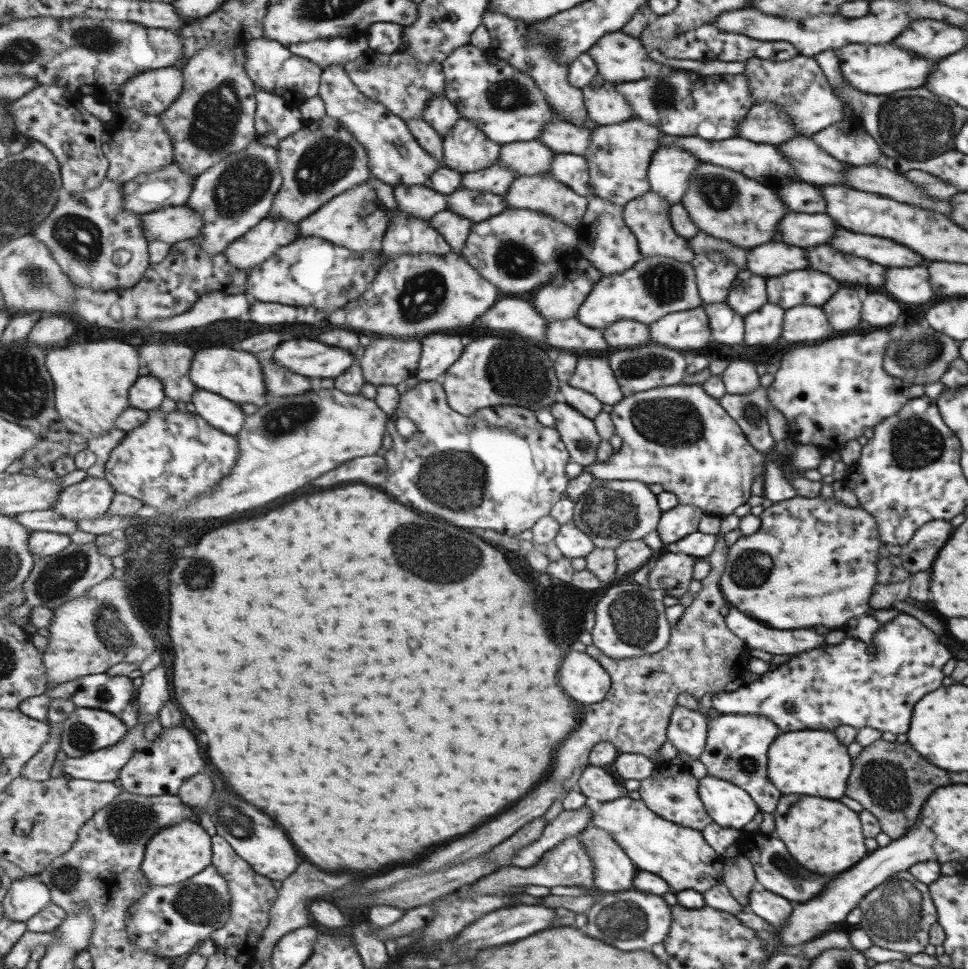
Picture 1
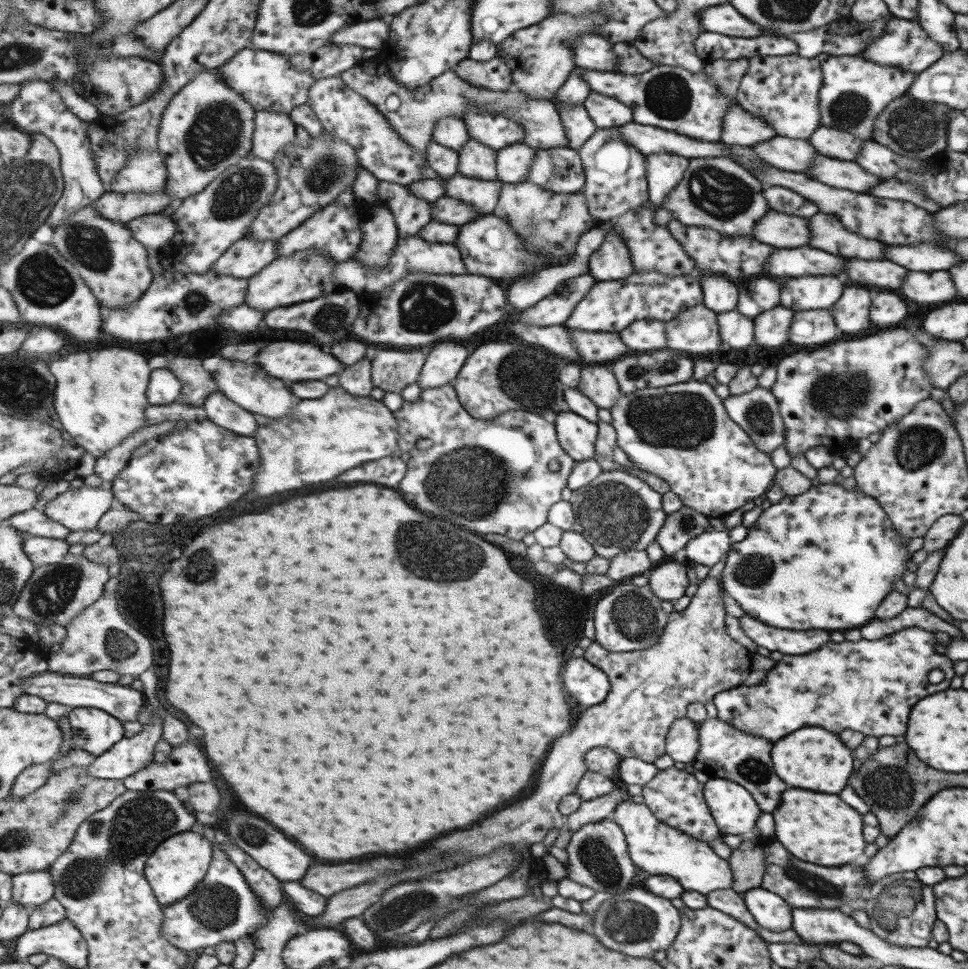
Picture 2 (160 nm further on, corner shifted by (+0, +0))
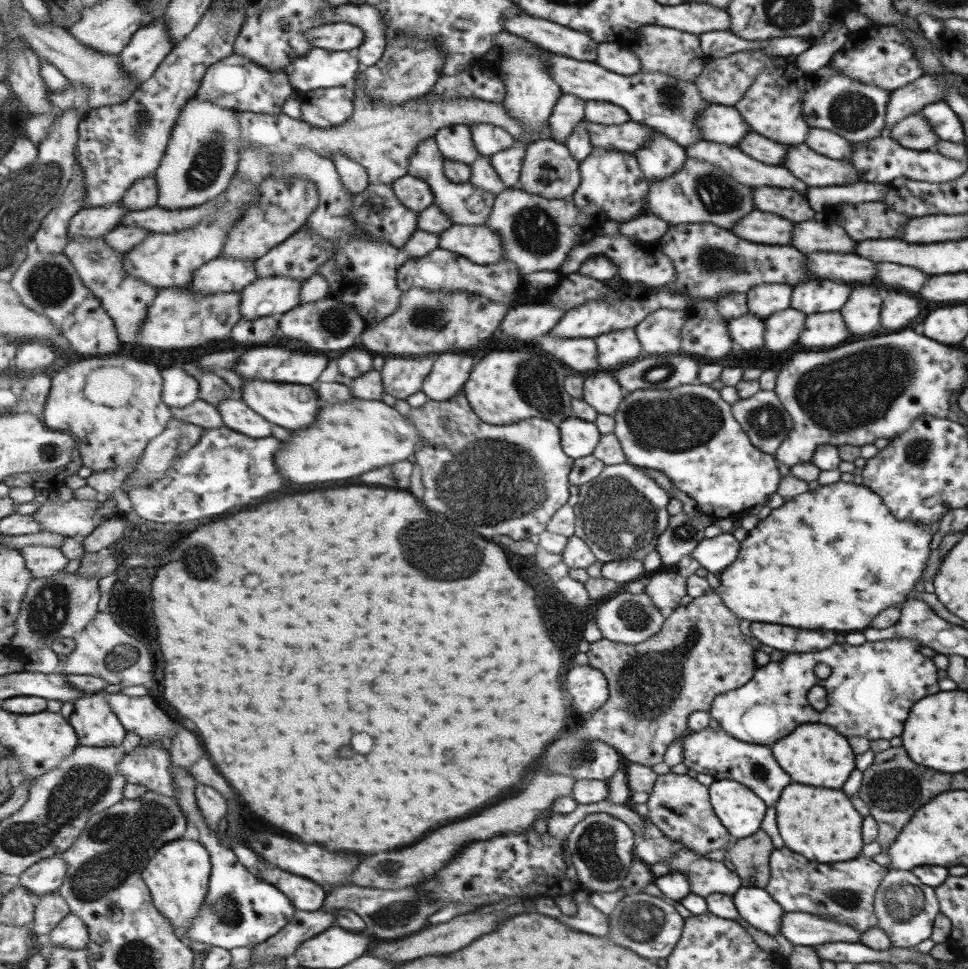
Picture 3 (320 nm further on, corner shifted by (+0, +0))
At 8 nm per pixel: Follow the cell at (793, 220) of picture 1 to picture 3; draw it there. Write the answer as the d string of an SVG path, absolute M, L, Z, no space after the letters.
M753 210L749 216L743 216L743 220L733 224L731 232L737 232L743 240L753 240L759 244L789 244L791 226L793 224L781 220L779 216Z

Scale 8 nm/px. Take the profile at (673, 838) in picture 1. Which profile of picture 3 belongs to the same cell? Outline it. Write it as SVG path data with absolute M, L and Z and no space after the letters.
M645 817L646 827L642 834L636 835L636 851L637 858L645 861L648 865L659 864L665 862L670 864L670 872L677 871L685 873L690 880L691 890L697 896L706 897L711 893L721 893L732 896L732 894L740 887L739 877L733 871L729 871L722 862L704 859L704 854L697 854L693 849L671 840L649 817Z

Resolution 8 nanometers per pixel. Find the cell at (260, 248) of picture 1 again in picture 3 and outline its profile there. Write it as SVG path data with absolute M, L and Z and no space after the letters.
M221 255L215 260L205 263L203 267L198 268L193 280L185 287L202 294L241 292L257 279L256 260L243 260L242 258L230 258L230 256Z

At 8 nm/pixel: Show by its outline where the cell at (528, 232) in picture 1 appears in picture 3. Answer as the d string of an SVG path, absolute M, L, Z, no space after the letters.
M455 225L440 234L440 247L472 260L478 265L495 264L505 260L502 236L487 227Z

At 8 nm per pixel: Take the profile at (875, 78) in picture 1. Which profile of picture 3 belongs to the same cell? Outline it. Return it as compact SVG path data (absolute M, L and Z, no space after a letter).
M825 65L816 70L804 90L800 102L801 114L809 128L820 128L840 134L851 143L879 136L884 127L884 112L890 92L873 85L863 85L847 79L837 68Z

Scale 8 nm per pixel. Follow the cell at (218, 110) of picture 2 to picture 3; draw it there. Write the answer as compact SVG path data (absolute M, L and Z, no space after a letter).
M196 97L186 104L174 128L168 152L155 172L160 192L158 206L167 210L200 207L215 200L230 187L237 174L238 152L242 147L238 111Z

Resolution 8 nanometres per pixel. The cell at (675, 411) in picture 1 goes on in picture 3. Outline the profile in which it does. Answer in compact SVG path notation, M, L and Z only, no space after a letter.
M685 384L679 388L672 388L671 390L641 390L641 392L633 392L633 394L627 394L625 400L620 404L619 410L614 416L616 418L615 435L619 439L619 443L622 444L623 451L627 461L631 464L637 465L641 468L652 468L653 470L660 470L664 472L673 482L674 486L686 493L691 499L695 500L696 510L704 515L709 515L712 519L727 518L731 514L737 514L741 510L751 509L751 506L755 504L765 505L771 495L777 491L777 484L780 481L780 474L776 467L773 455L767 455L751 445L749 438L745 435L745 432L741 430L741 426L737 424L737 421L731 416L729 412L729 404L725 404L717 390L705 384Z

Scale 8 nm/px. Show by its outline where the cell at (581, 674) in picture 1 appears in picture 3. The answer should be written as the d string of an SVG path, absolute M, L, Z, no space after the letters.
M590 664L579 665L569 672L567 690L573 696L573 706L579 716L585 717L600 710L610 700L608 677Z

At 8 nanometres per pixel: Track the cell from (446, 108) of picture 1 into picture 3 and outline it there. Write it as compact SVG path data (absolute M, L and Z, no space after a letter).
M468 124L443 127L434 138L446 159L471 165L480 158L481 154L473 140L472 128Z

